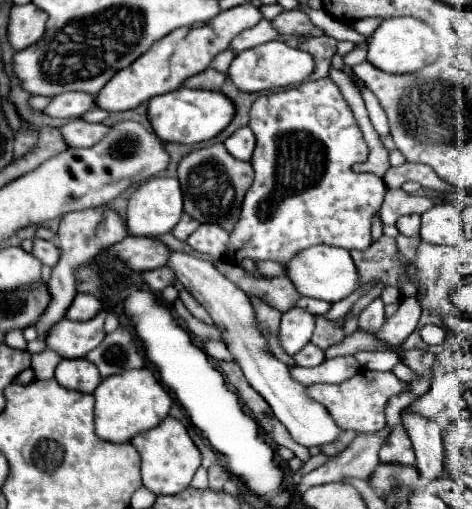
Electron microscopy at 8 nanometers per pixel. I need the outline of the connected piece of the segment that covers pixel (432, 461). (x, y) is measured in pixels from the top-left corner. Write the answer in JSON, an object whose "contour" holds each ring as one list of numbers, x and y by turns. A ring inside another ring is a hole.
{"contour":[[408,413,404,415,404,427,416,451,416,469,420,477,430,481,448,475,444,467,444,441,442,433,438,433,438,425,422,415]]}

